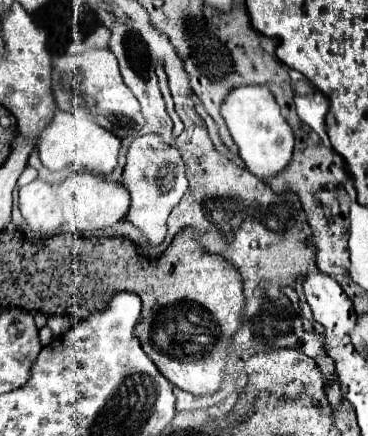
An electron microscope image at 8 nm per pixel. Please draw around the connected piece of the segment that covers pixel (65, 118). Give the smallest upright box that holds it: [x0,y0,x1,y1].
[37,108,121,176]

